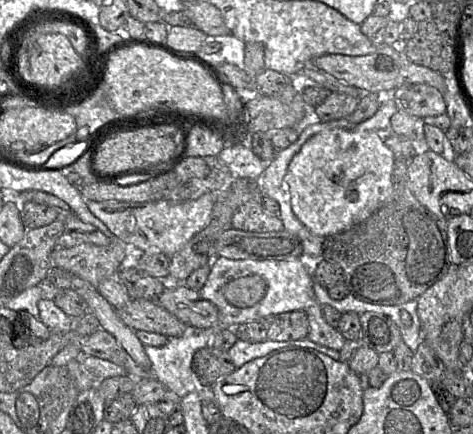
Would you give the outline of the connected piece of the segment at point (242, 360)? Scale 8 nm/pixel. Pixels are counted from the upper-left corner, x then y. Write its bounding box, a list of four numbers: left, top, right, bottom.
[228,338,340,369]

